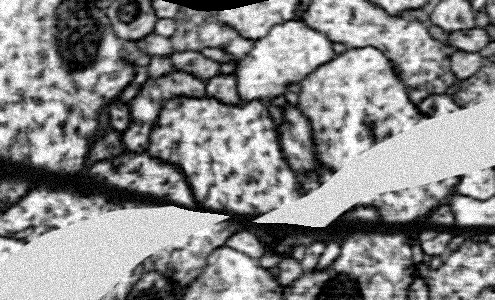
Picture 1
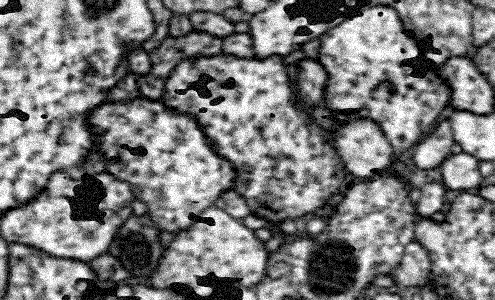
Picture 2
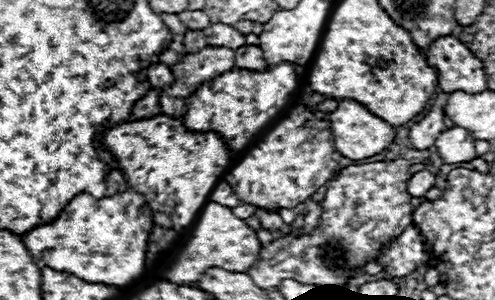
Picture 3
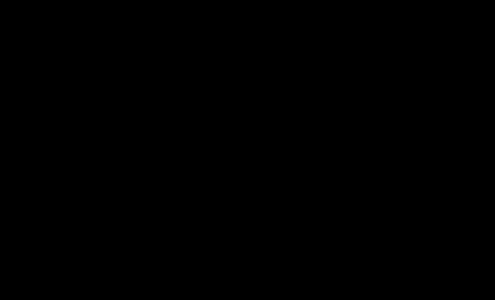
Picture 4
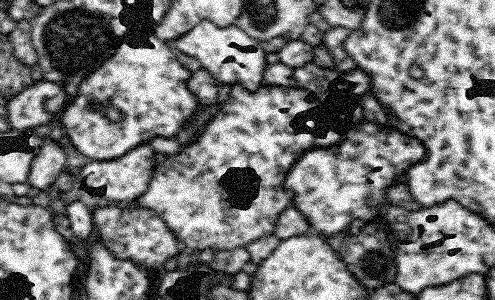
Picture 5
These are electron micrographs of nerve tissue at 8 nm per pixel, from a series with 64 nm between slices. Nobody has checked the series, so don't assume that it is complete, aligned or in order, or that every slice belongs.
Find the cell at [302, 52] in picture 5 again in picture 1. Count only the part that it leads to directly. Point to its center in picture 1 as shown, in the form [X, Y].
[191, 63]

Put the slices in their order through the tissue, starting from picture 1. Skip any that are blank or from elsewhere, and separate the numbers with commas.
1, 2, 3, 5

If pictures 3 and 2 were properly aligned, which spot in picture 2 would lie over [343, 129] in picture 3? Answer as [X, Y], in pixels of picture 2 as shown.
[352, 146]

